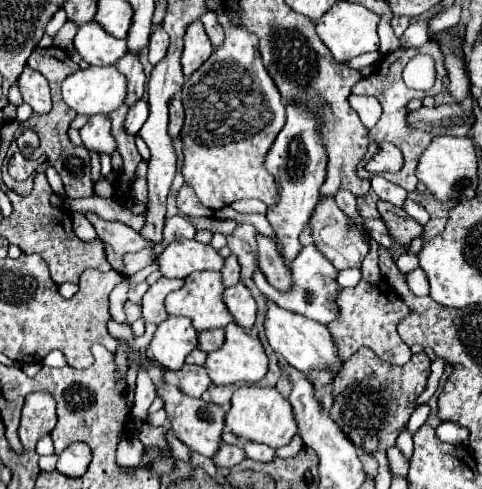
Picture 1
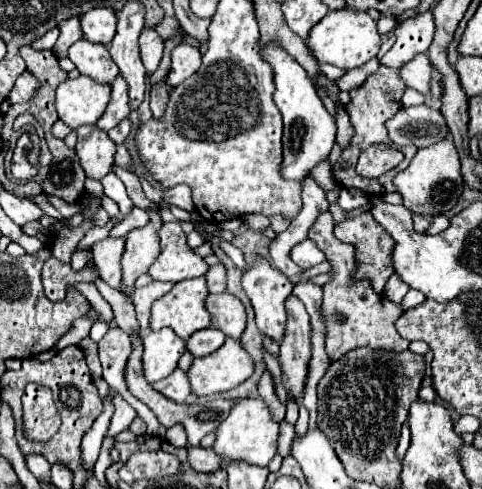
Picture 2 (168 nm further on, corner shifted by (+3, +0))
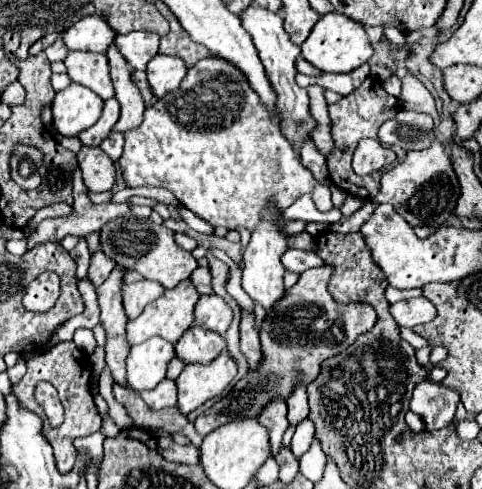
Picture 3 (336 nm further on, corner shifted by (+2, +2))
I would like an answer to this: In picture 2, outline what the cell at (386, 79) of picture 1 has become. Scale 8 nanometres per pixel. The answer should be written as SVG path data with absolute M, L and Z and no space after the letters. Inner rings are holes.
M379 67L379 71L377 71L375 75L371 75L361 87L349 91L351 103L349 103L345 109L347 109L347 113L349 113L349 117L351 117L353 127L355 127L355 137L351 139L351 145L341 153L341 157L339 157L339 161L337 161L335 169L333 169L335 179L337 179L341 185L345 185L345 187L357 187L357 189L361 189L361 191L365 191L365 193L369 193L369 195L383 195L383 193L395 191L395 183L393 183L395 175L397 175L399 171L406 169L409 163L411 163L413 155L417 153L416 146L397 146L392 143L389 139L389 135L387 135L387 127L385 127L385 121L391 119L391 117L401 109L401 95L403 95L405 89L407 89L405 83L403 83L403 79L401 79L401 75L399 75L399 71L401 71L401 69ZM373 143L391 145L391 147L403 151L405 159L403 159L395 169L381 175L379 179L363 179L363 177L359 177L359 175L355 173L357 157L361 155L361 151L365 151L365 149L367 149L369 145L373 145Z

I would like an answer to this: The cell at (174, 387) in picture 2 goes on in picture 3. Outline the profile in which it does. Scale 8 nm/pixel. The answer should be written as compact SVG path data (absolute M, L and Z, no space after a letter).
M172 379L160 381L152 391L140 393L144 403L150 409L164 409L164 407L174 407L176 405L176 383Z

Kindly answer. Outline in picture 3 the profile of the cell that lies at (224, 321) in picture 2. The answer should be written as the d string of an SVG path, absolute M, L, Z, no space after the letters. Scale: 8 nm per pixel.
M202 295L194 309L194 325L200 325L204 329L224 333L230 325L232 309L220 299L218 295Z

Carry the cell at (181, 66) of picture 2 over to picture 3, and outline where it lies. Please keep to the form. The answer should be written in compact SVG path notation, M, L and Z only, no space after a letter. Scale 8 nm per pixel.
M156 55L148 65L146 65L146 77L148 85L154 93L156 99L164 97L166 93L174 91L180 81L186 75L186 65L178 57L168 57L168 55Z

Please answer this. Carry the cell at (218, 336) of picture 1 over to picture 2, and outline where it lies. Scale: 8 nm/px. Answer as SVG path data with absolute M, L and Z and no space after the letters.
M201 329L201 331L195 331L189 339L187 339L187 351L193 355L193 357L203 357L203 355L209 355L213 351L217 351L225 341L225 335L223 331L219 329Z

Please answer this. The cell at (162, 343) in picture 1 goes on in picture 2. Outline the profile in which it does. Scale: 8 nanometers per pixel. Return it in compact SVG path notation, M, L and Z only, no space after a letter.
M167 327L145 335L143 339L145 379L149 383L155 383L171 375L183 351L185 351L185 341L179 339L179 335L175 335L175 331Z

